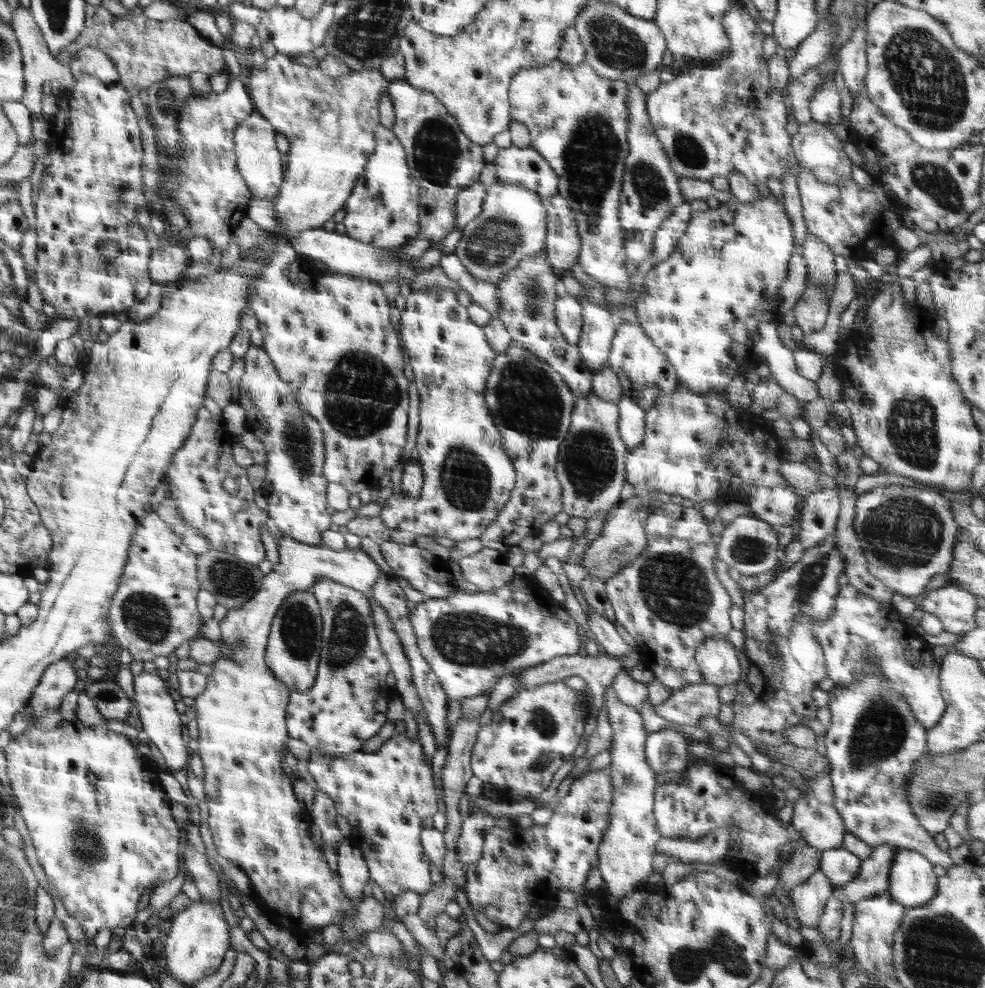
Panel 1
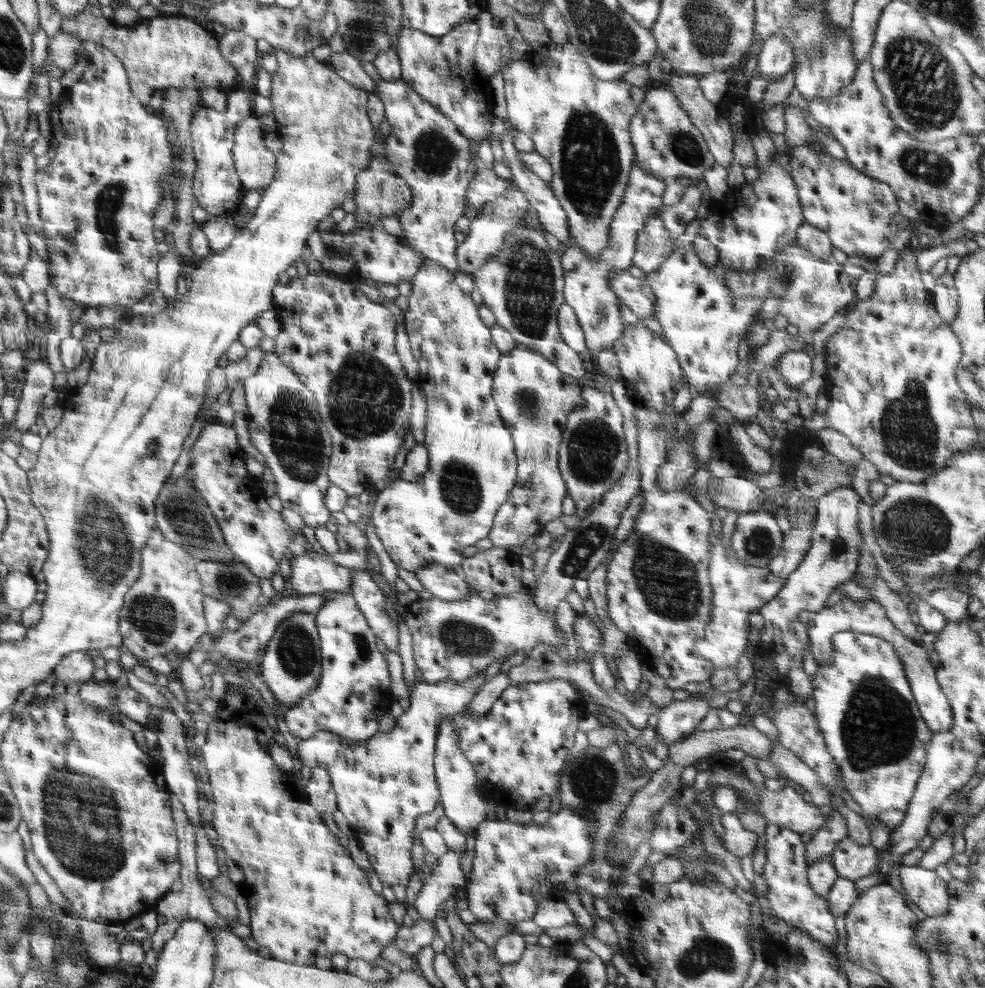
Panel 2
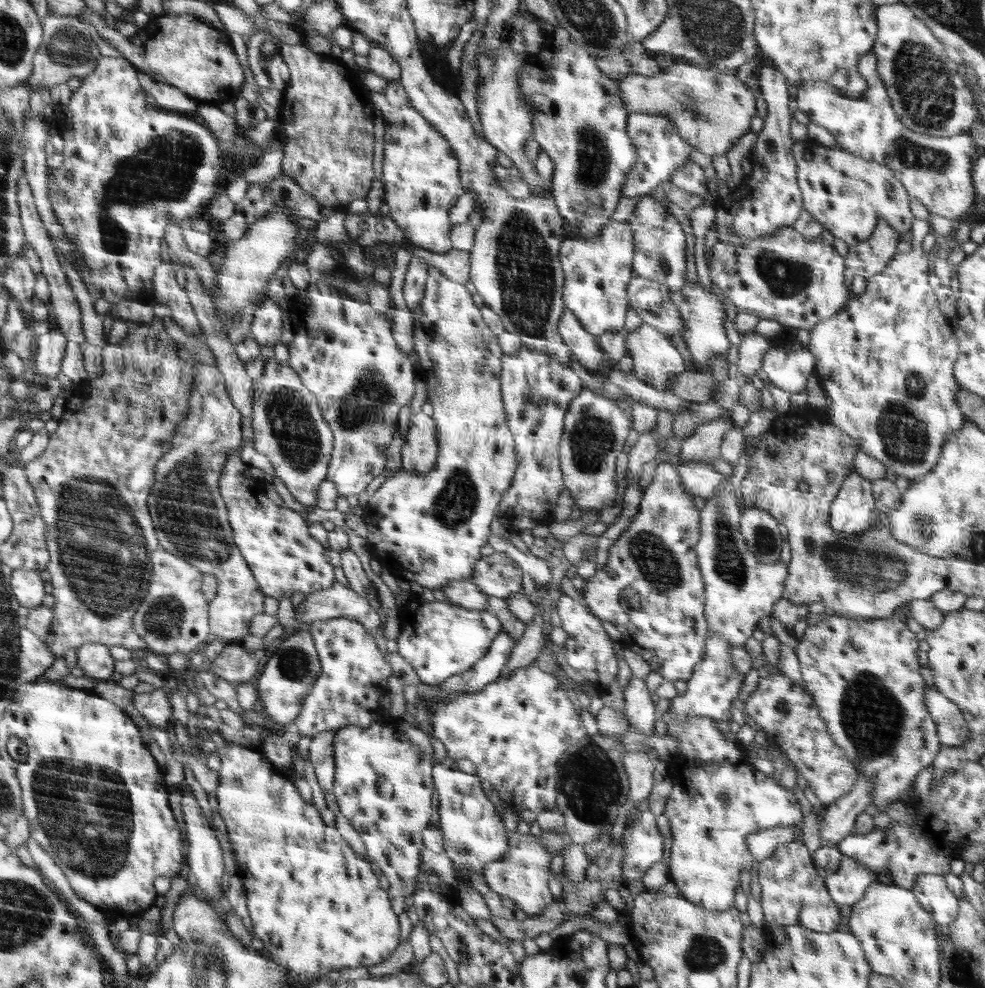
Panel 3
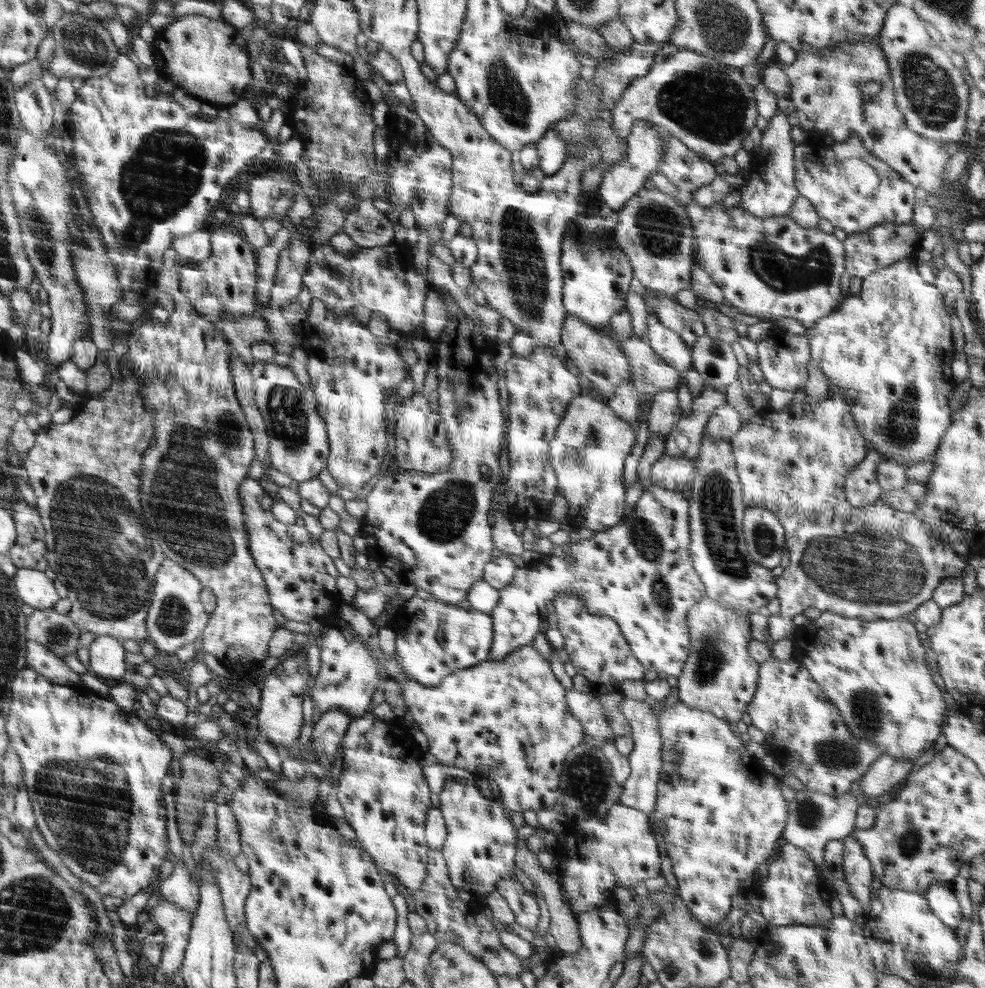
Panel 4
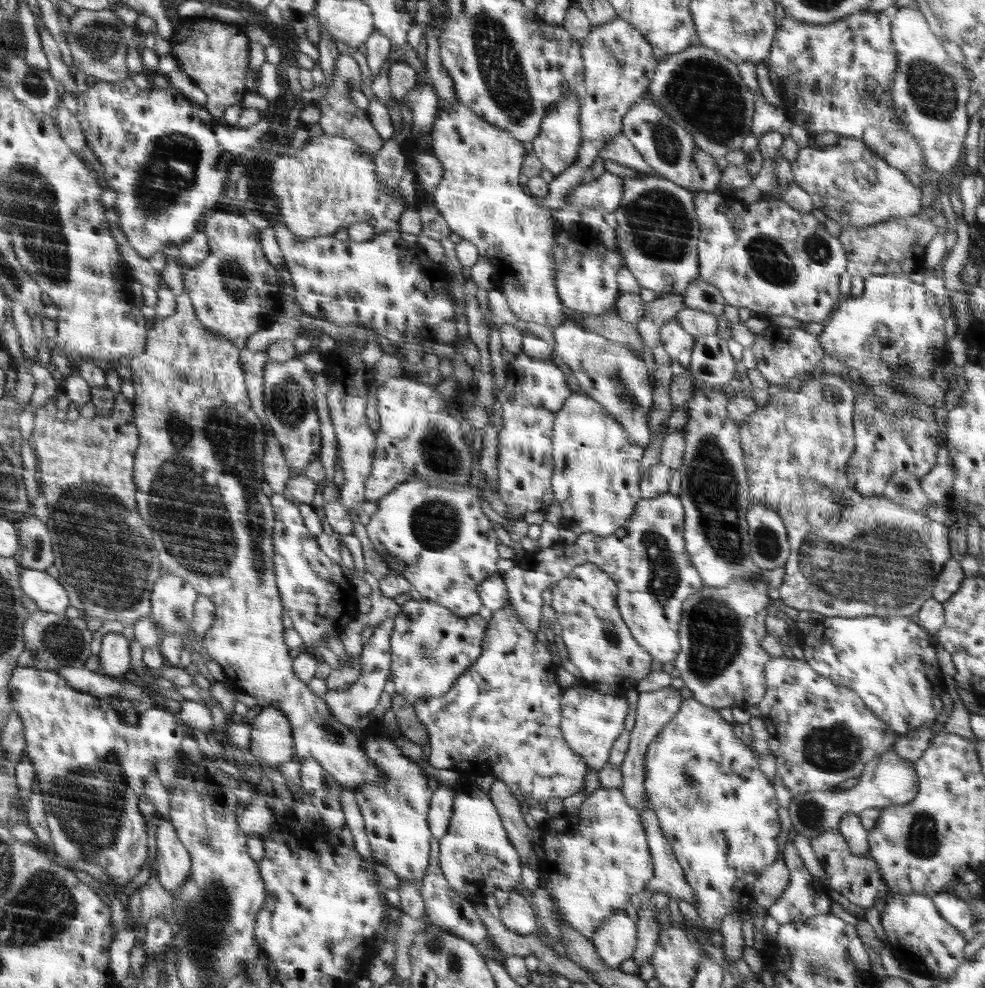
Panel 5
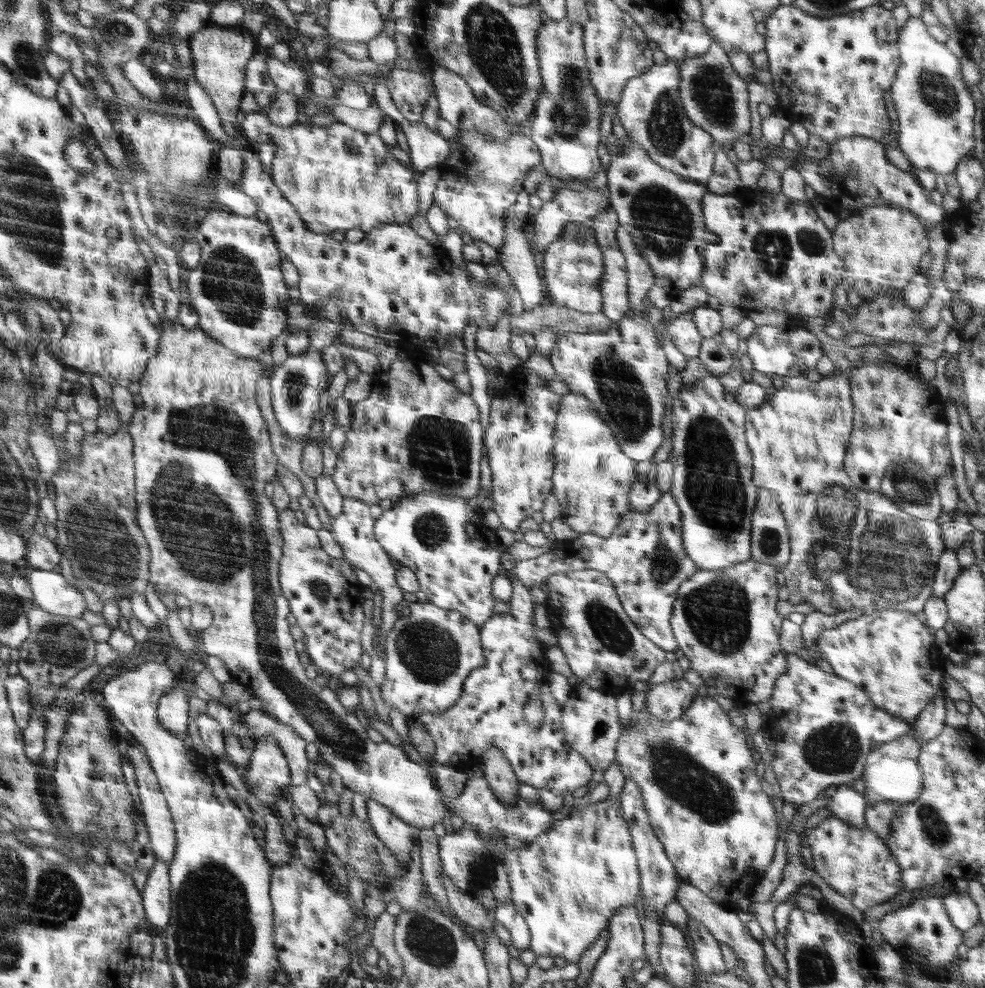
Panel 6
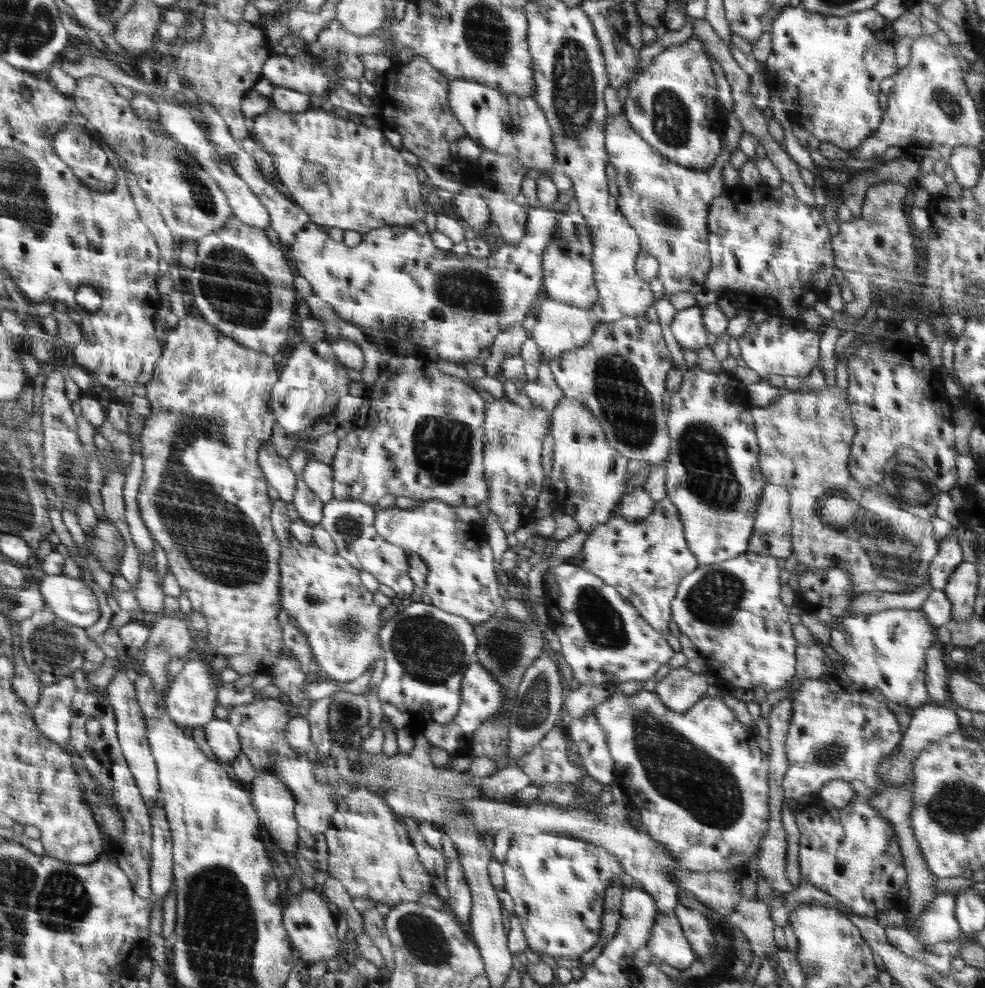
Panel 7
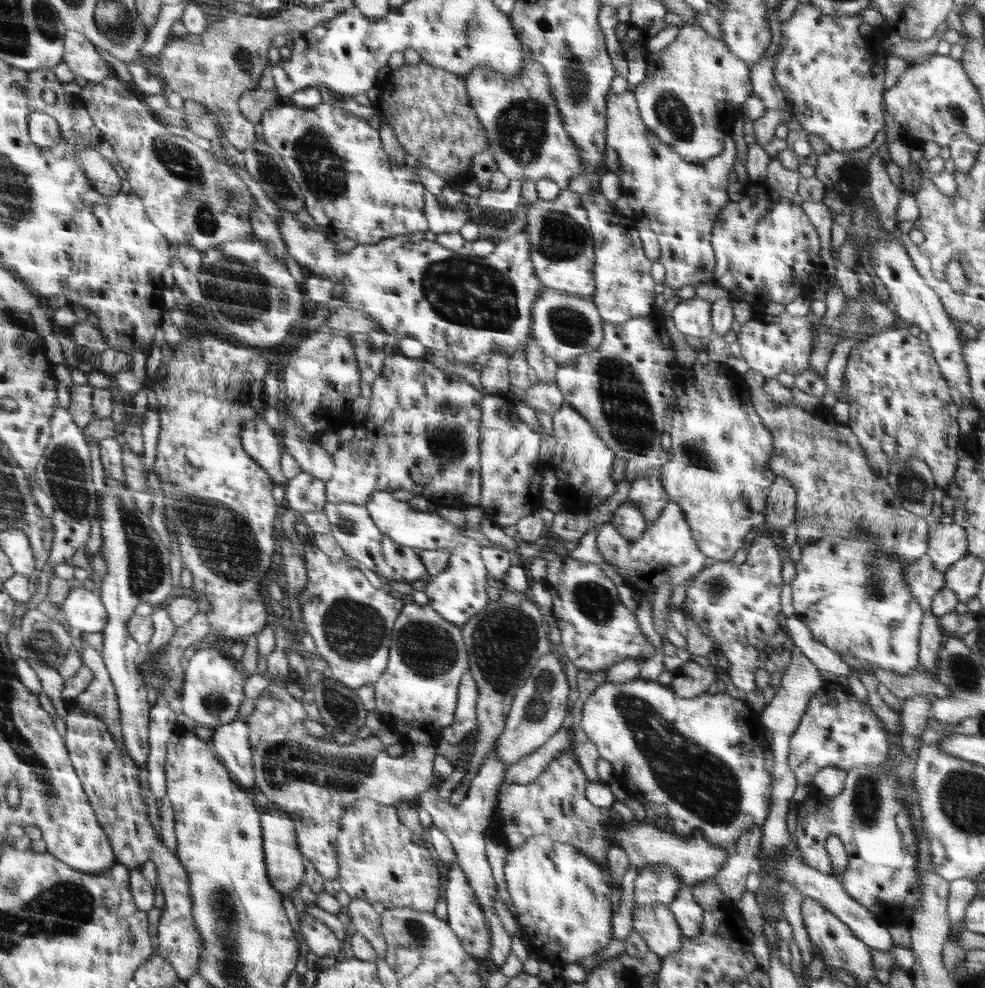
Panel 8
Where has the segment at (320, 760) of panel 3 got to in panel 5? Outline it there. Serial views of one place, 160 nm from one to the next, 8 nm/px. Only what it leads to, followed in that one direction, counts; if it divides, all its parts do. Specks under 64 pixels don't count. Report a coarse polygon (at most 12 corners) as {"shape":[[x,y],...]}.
{"shape":[[394,619],[364,643],[361,676],[323,696],[334,719],[357,728],[379,707],[391,674]]}

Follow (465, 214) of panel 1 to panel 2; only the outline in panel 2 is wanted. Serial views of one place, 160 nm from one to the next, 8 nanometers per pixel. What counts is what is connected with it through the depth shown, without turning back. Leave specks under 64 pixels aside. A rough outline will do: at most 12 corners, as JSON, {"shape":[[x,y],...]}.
{"shape":[[477,169],[466,201],[480,211],[483,203],[516,189],[492,169]]}

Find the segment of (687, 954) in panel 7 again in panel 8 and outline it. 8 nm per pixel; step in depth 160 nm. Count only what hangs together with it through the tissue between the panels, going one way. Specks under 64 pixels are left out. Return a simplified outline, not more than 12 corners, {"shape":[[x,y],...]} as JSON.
{"shape":[[669,905],[639,906],[633,930],[662,958],[683,934]]}

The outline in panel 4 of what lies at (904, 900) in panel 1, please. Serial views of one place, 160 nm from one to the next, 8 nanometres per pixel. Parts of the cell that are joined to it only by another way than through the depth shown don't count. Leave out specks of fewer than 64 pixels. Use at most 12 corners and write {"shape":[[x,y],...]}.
{"shape":[[949,883],[931,884],[923,897],[948,927],[963,923]]}

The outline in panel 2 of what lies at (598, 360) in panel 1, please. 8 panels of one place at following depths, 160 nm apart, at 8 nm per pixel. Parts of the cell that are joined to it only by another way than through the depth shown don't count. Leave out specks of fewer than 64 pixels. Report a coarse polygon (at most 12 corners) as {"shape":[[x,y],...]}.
{"shape":[[635,158],[600,257],[572,239],[564,302],[594,356],[625,324],[609,282],[633,265],[636,236],[662,210],[665,180]]}

